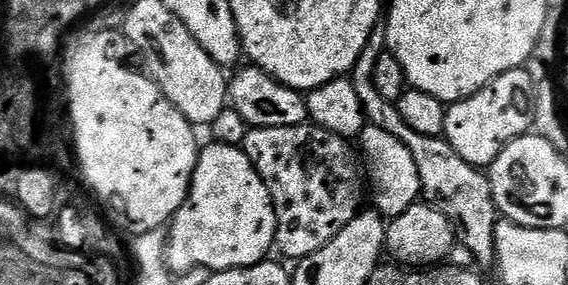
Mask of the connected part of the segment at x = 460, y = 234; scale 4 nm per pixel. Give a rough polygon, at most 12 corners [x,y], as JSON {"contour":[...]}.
{"contour":[[381,18],[349,73],[366,123],[417,162],[422,199],[476,265],[494,265],[488,173],[443,136],[417,134],[375,85]]}

